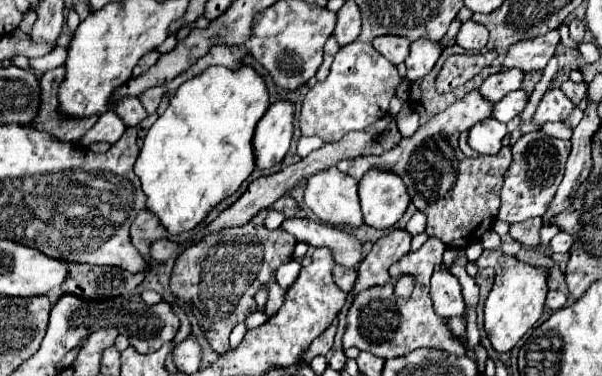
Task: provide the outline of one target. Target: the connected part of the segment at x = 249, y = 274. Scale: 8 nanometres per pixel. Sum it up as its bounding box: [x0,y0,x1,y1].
[172,211,296,355]

